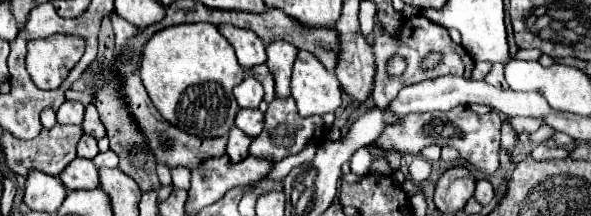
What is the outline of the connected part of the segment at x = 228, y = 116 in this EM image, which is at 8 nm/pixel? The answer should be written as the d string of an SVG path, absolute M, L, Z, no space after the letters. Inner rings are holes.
M200 22L162 28L142 50L140 76L152 104L170 124L202 138L228 136L238 112L232 88L244 80L244 70L230 42L214 24Z

